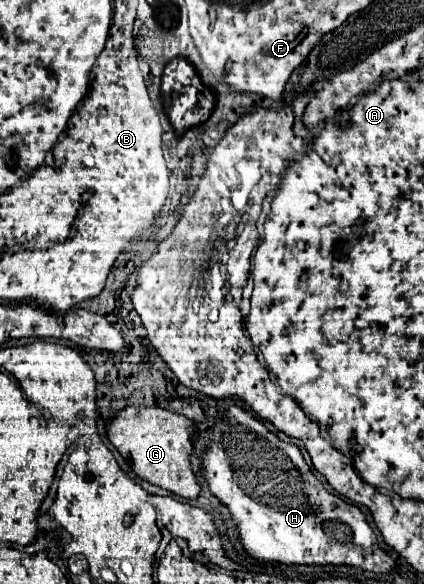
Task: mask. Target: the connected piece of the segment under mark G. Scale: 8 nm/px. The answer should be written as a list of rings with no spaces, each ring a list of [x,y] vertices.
[[[126,406],[108,424],[108,440],[130,462],[136,476],[182,498],[198,498],[200,492],[188,460],[192,452],[192,432],[194,424],[186,416],[148,406]]]

